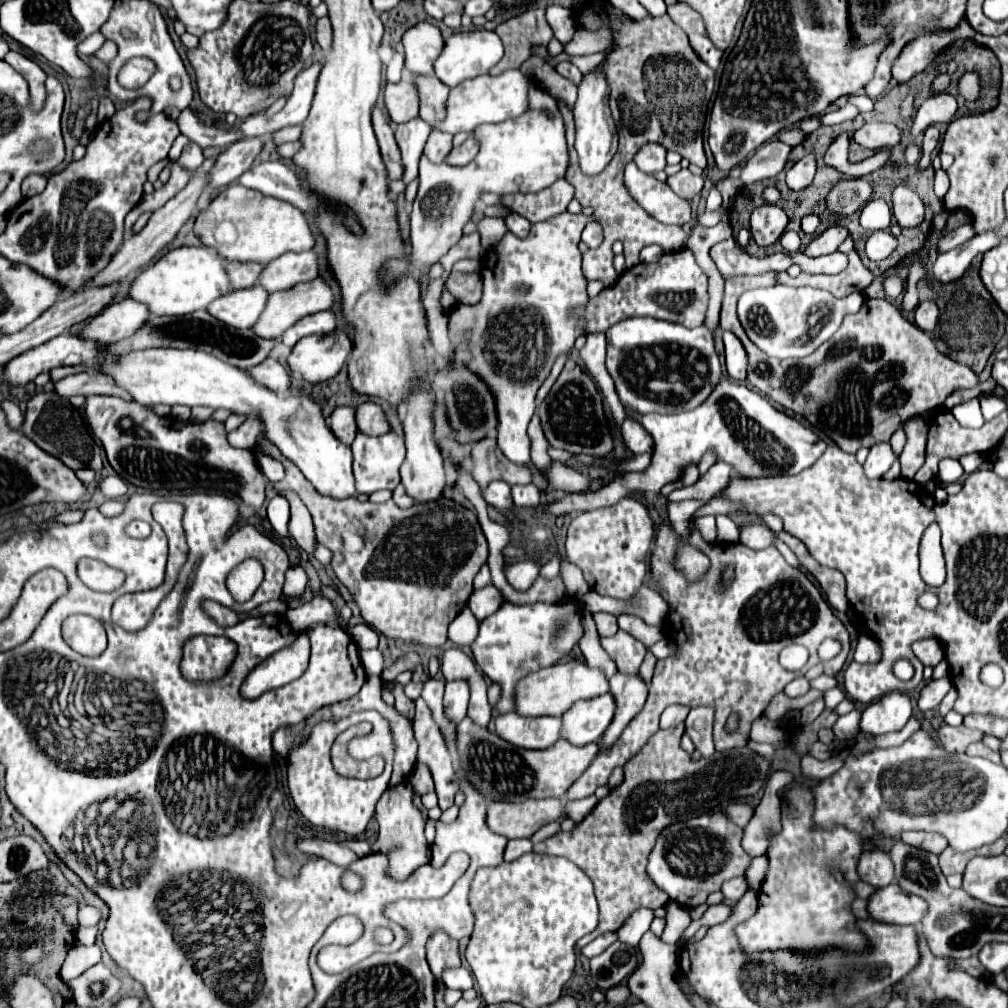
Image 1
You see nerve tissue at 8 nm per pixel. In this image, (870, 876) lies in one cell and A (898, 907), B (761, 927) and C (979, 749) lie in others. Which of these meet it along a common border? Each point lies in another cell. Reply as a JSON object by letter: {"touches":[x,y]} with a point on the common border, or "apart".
{"A":{"touches":[885,885]},"B":{"touches":[856,866]},"C":"apart"}

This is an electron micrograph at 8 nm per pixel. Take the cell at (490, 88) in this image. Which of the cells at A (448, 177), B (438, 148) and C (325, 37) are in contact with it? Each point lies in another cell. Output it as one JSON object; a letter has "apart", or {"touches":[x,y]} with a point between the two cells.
{"A":{"touches":[509,117]},"B":{"touches":[443,131]},"C":"apart"}

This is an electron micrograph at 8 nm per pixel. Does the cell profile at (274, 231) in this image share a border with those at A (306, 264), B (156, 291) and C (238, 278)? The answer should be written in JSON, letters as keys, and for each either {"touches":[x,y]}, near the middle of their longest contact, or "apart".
{"A":{"touches":[286,252]},"B":{"touches":[214,250]},"C":{"touches":[243,262]}}

